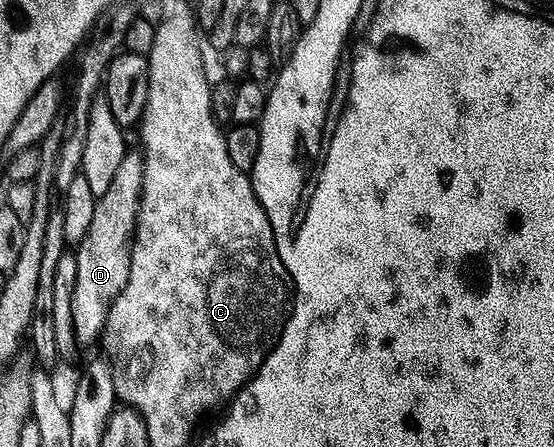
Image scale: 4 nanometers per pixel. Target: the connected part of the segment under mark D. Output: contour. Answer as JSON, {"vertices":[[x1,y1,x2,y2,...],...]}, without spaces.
{"vertices":[[126,152,115,179,111,179,107,191,97,198,95,211,91,215,91,227,87,235,76,246,75,291,71,303,71,319,75,323,75,339,78,346,85,347,100,338,109,308,114,299,123,291,127,275,131,271,133,233,137,229,137,212,143,187,145,158,140,152]]}

